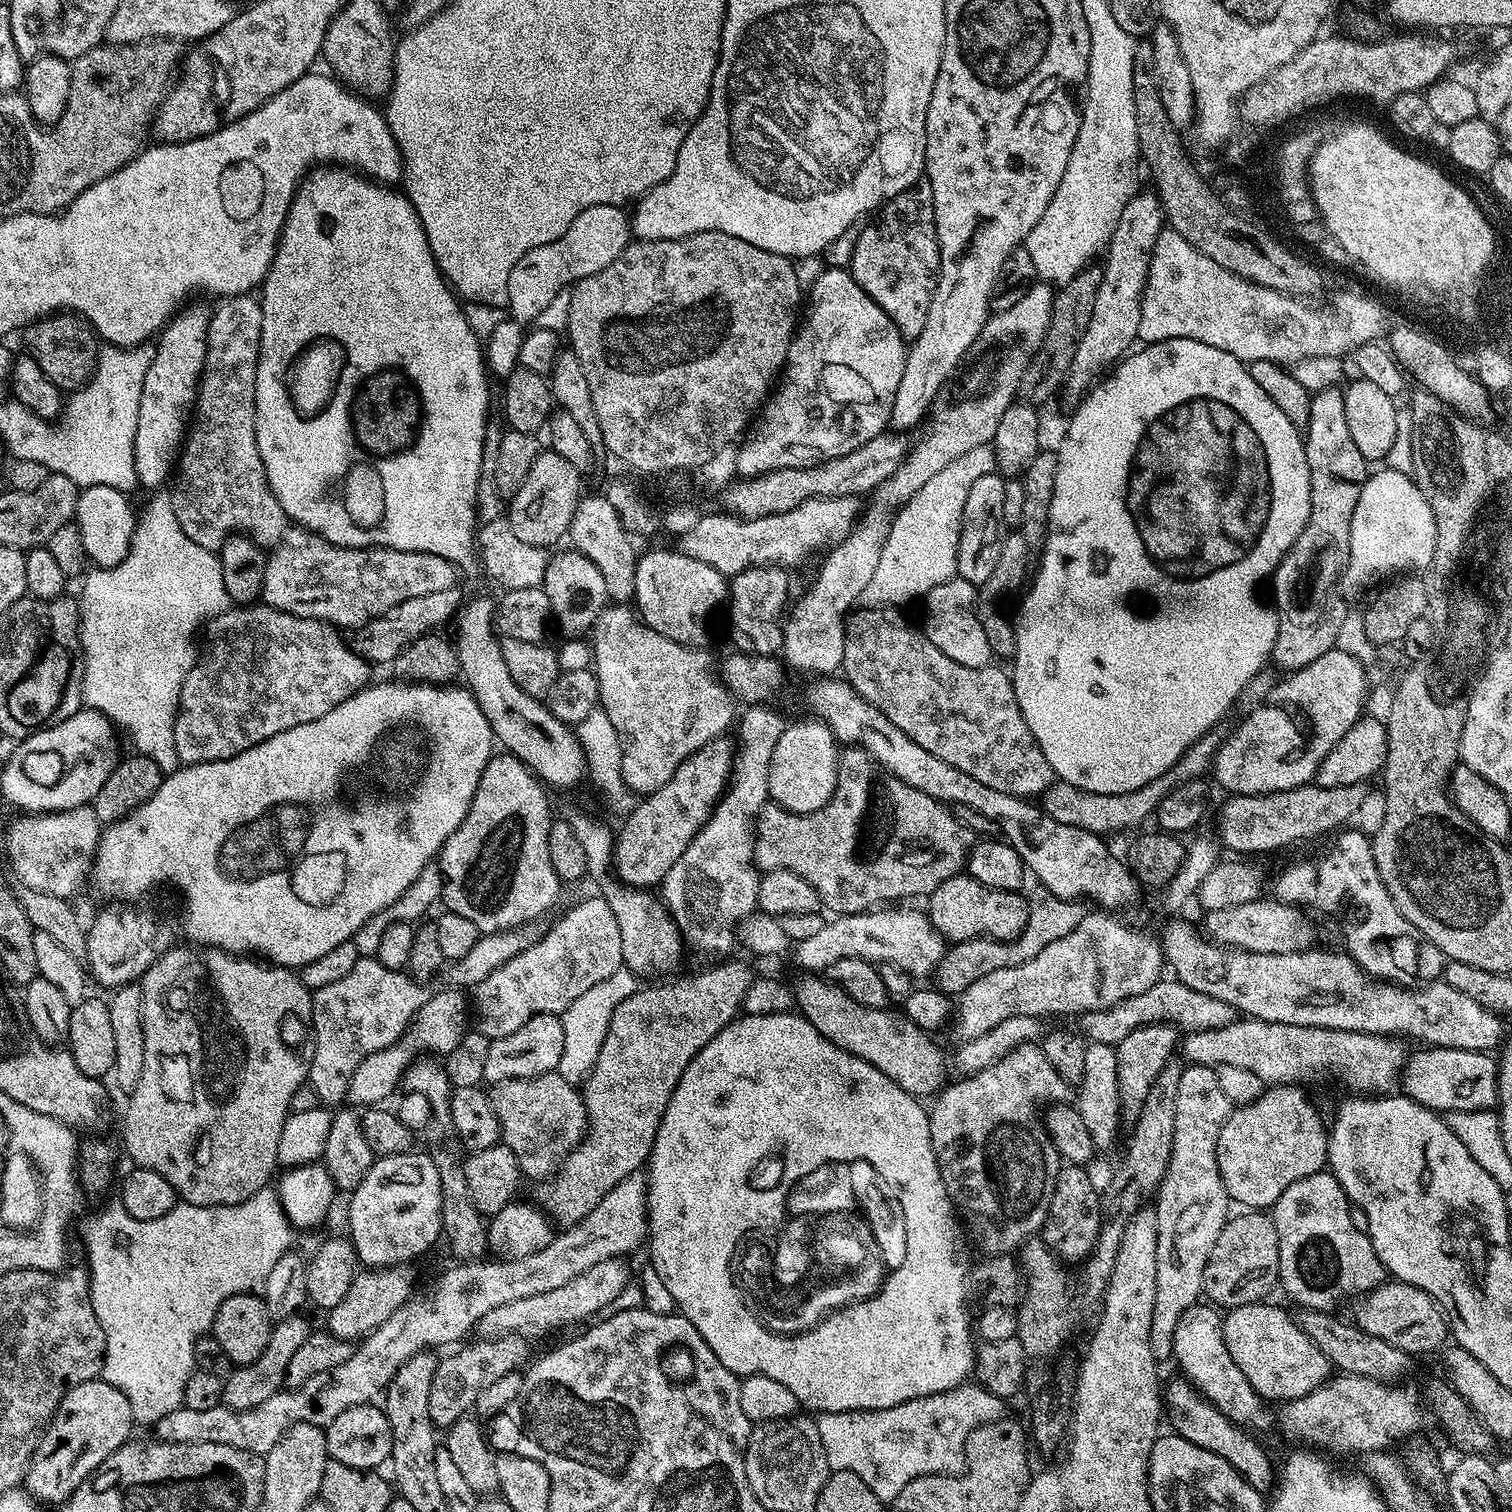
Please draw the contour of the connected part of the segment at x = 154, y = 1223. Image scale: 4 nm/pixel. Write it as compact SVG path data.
M271 1187L258 1190L258 1194L246 1198L246 1202L227 1204L226 1206L194 1206L193 1204L180 1202L177 1203L170 1214L153 1220L130 1218L130 1214L126 1214L122 1205L118 1202L112 1202L112 1204L106 1205L101 1212L94 1213L85 1222L84 1248L88 1251L86 1264L90 1269L92 1305L94 1306L94 1314L98 1318L106 1338L104 1368L108 1370L112 1368L110 1383L118 1390L122 1390L122 1394L126 1394L126 1398L132 1407L132 1419L137 1425L155 1426L159 1420L166 1418L166 1414L170 1414L170 1410L178 1410L183 1405L186 1378L190 1378L190 1374L194 1371L192 1351L196 1345L196 1339L205 1335L211 1329L214 1318L218 1314L218 1306L222 1306L222 1302L226 1302L226 1298L246 1294L247 1292L263 1293L270 1270L273 1269L274 1264L282 1258L284 1253L287 1253L293 1247L291 1246L292 1235L294 1235L294 1229L288 1222L288 1216L282 1210L280 1197L276 1195Z

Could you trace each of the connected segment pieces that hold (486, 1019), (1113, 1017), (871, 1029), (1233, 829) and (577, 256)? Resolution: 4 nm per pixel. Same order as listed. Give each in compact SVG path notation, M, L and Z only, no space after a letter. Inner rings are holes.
M595 894L589 900L576 904L552 929L545 931L534 946L522 950L510 962L498 966L486 977L481 984L475 985L476 1006L474 1002L474 1024L483 1036L489 1040L497 1040L506 1034L514 1034L522 1022L530 1022L534 1014L554 1012L562 1014L575 1005L577 998L586 994L590 986L602 982L602 978L610 978L614 970L618 970L624 963L622 958L622 934L618 934L618 922L604 901L603 895Z
M1162 978L1149 990L1133 998L1123 999L1113 1007L1098 1011L1086 1012L1081 1015L1081 1033L1093 1043L1120 1044L1131 1031L1142 1025L1156 1023L1170 1023L1184 1032L1197 1032L1198 1030L1217 1029L1218 1026L1230 1026L1230 1022L1238 1019L1238 1013L1222 998L1210 998L1201 991L1190 990L1185 984L1175 978Z
M804 974L801 977L801 980L794 984L795 1007L798 1009L799 1015L805 1016L827 1040L834 1042L834 1046L870 1062L870 1066L882 1070L882 1074L886 1074L886 1078L890 1078L898 1086L902 1086L902 1090L906 1090L911 1096L925 1098L924 1096L929 1095L928 1097L931 1097L945 1087L944 1056L940 1053L939 1046L931 1040L932 1036L919 1028L914 1021L899 1011L896 1013L888 1008L871 1008L865 1004L854 1002L854 998L847 996L839 986L819 975Z
M1363 783L1354 786L1330 786L1324 788L1321 784L1304 784L1294 790L1282 790L1281 792L1267 792L1261 796L1237 796L1227 797L1228 801L1220 808L1220 836L1218 840L1225 849L1232 854L1248 854L1244 852L1272 852L1275 848L1282 848L1286 844L1292 844L1298 840L1310 840L1314 836L1322 836L1326 832L1340 830L1344 824L1364 804L1368 792Z
M595 204L590 206L590 210L582 210L582 214L578 214L578 218L574 218L574 222L570 222L570 230L566 230L566 234L562 234L562 238L558 238L546 246L538 246L538 250L530 250L530 254L518 258L514 270L510 270L506 308L511 319L517 320L523 326L531 325L559 291L577 284L578 281L590 274L598 274L598 270L606 270L606 266L610 266L610 262L614 262L614 258L618 258L618 254L622 254L622 250L633 239L633 236L629 213L621 205Z

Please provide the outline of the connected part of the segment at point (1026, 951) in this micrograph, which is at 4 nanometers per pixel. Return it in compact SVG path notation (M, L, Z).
M1037 887L1033 896L1027 897L1028 917L1026 926L1012 940L989 940L981 938L979 940L958 940L955 941L945 951L944 957L938 962L934 973L935 987L943 993L959 994L978 978L983 978L991 971L1004 967L1022 966L1022 962L1029 962L1030 959L1046 949L1050 942L1058 942L1058 938L1066 938L1074 926L1078 926L1081 913L1064 912L1065 905L1053 892L1048 892L1045 888Z

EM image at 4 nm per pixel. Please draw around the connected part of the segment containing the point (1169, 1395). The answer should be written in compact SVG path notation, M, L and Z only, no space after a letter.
M1179 1379L1166 1384L1162 1392L1162 1400L1166 1405L1166 1420L1167 1423L1168 1420L1172 1423L1171 1431L1184 1440L1194 1442L1194 1446L1202 1446L1202 1450L1210 1450L1226 1458L1226 1462L1230 1462L1230 1466L1238 1470L1240 1477L1255 1492L1271 1493L1277 1483L1278 1472L1275 1467L1272 1469L1272 1460L1268 1457L1267 1450L1256 1444L1250 1433L1243 1432L1239 1423L1229 1420L1226 1414L1219 1412L1187 1379Z

